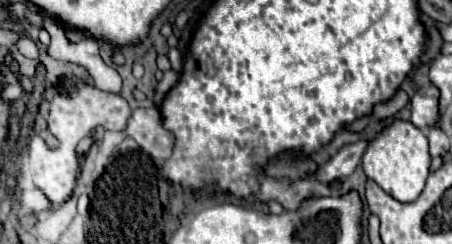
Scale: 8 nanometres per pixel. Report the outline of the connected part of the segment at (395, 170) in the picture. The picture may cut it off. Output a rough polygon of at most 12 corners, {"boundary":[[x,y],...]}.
{"boundary":[[408,121],[376,135],[368,179],[412,203],[430,175],[426,135]]}

